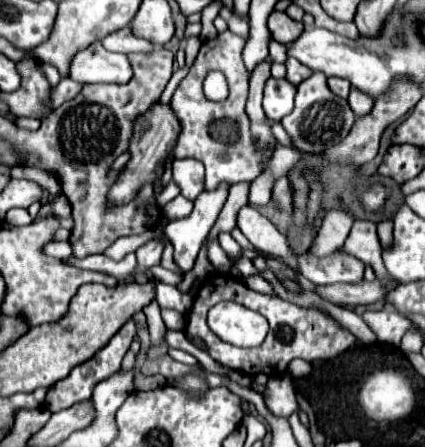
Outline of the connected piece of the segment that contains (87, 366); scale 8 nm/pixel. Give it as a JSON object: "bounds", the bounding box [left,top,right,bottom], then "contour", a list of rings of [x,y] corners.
{"bounds":[46,320,136,412],"contour":[[[128,320],[116,334],[114,338],[102,348],[98,350],[90,360],[78,364],[76,368],[72,368],[70,376],[66,376],[66,380],[60,380],[58,384],[54,384],[50,390],[48,390],[48,396],[46,396],[46,408],[50,412],[60,412],[62,408],[70,408],[70,404],[76,404],[76,402],[82,402],[82,400],[88,400],[92,396],[92,390],[98,382],[110,378],[110,374],[118,372],[120,368],[120,362],[124,358],[124,354],[128,352],[132,340],[136,338],[136,322],[134,320]]]}

